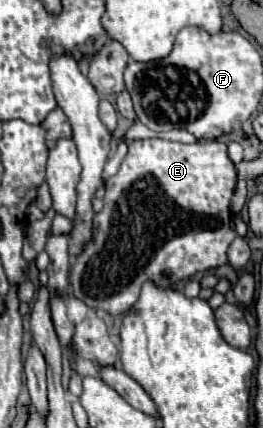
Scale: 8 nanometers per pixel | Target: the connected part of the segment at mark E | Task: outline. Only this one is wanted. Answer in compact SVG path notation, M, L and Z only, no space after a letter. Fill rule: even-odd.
M164 138L130 142L118 174L106 182L104 208L94 214L92 246L88 242L82 254L70 264L74 296L94 310L100 308L118 316L136 304L140 288L148 280L160 288L168 288L198 272L226 264L228 246L236 238L236 232L230 228L230 198L234 186L236 166L228 158L226 144L222 142L200 140L196 144L180 144Z

